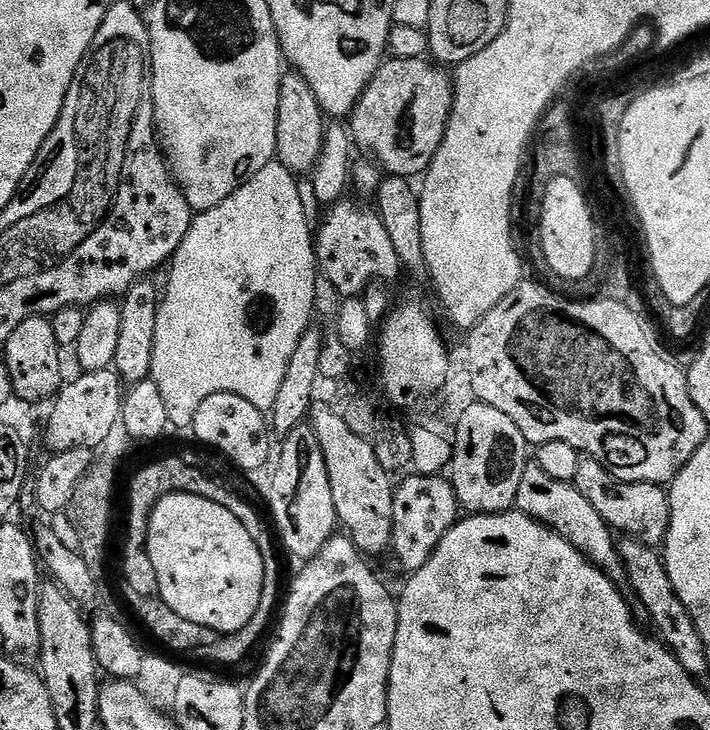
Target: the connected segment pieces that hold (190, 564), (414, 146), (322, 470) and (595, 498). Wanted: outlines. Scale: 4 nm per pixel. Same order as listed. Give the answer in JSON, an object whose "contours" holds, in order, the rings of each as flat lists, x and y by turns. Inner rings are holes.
{"contours":[[[185,492,164,496,148,519,148,554,156,575,155,591,163,604,187,624,196,624,212,634,227,634,242,631,254,618,258,602,262,602,264,559,254,538,250,538,250,530,226,506]],[[392,58,381,63,350,117,355,147,364,154,372,151,387,175,423,177,444,141,455,93,453,73,431,59]],[[305,422,298,425,294,430,290,430,288,436,283,437,281,446,278,448,278,456,280,452,280,461,276,464,276,473,272,476,272,489,268,492,268,504,272,507,272,516,276,519,275,531,278,533,278,540,281,545,288,547,288,552,292,556,297,556,300,562,307,562,312,560,322,550,322,546,326,546,328,539,334,535,338,528,338,521,336,518,336,511,334,510,334,497,330,495,330,474,326,470,326,458,322,458,322,445,318,442,318,434,314,434,311,423]],[[586,455,580,457,574,483,577,490,586,498,586,502,590,502,590,506,594,506,598,514,602,514,609,528,617,533,624,532,620,534,629,540,653,546,663,545,670,526,670,502,668,492,661,485,646,482,625,484,624,481,613,478,612,473,602,462]]]}

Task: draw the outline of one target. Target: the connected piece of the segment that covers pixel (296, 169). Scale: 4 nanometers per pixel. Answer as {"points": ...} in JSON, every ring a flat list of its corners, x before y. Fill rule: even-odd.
{"points":[[295,70,285,71,281,75,276,97,278,98,278,126,275,159,294,174,311,173,322,154,326,127,322,106,318,98,314,98,314,90,310,90,310,82,306,82,306,78,299,76]]}

